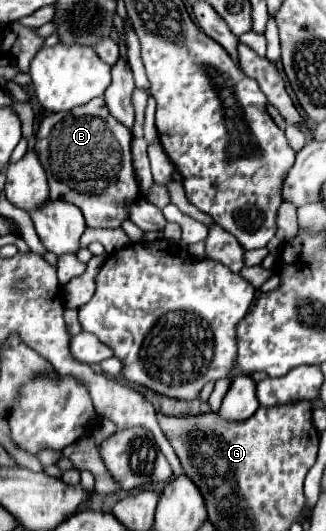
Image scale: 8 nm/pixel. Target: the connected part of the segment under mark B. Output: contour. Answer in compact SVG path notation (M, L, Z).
M95 98L93 102L87 102L73 110L53 112L45 116L37 130L35 150L39 152L43 168L47 172L51 200L75 204L83 212L87 228L119 228L125 220L129 220L129 204L141 194L131 162L131 140L131 132L115 116L111 116L103 98Z

